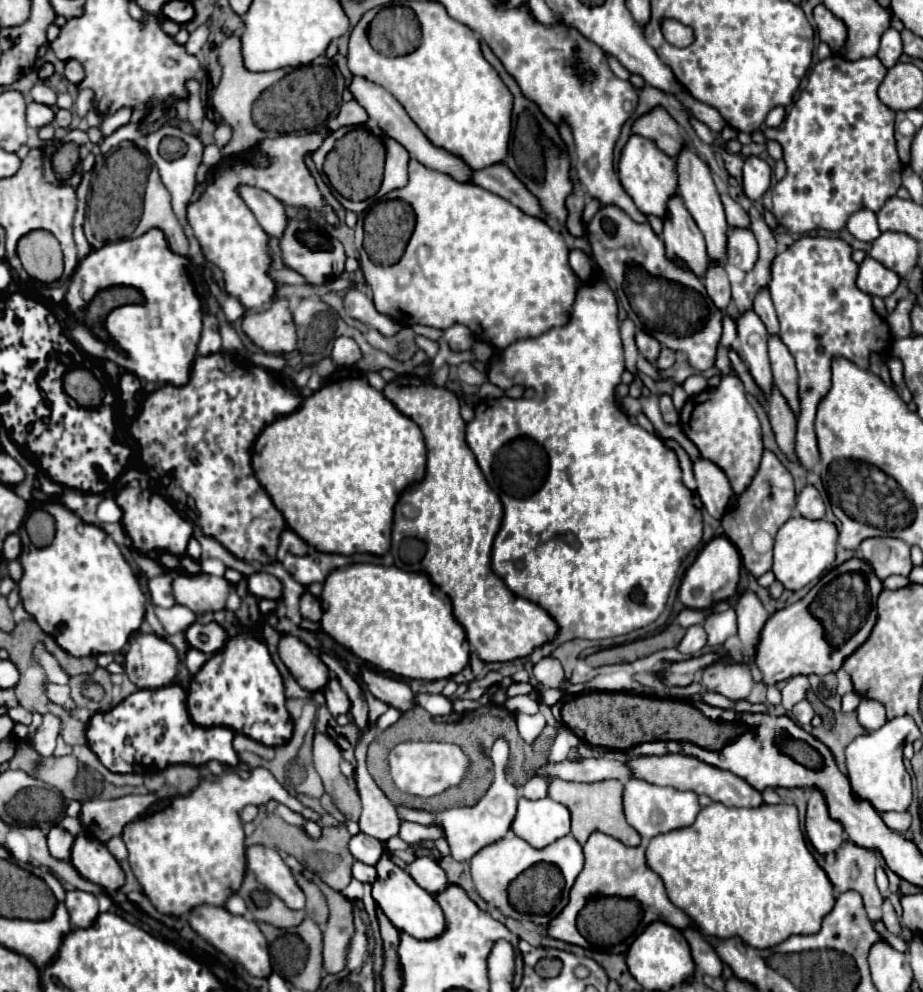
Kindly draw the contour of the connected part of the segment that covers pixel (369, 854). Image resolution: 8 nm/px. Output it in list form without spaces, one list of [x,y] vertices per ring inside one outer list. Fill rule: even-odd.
[[[359,833],[351,839],[349,849],[353,853],[353,857],[365,865],[377,865],[377,861],[383,855],[383,843],[377,841],[375,837],[369,837],[365,833]]]

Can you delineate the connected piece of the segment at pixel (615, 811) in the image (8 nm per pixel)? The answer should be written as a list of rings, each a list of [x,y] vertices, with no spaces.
[[[553,779],[549,783],[549,797],[555,799],[557,803],[565,805],[571,811],[571,835],[581,845],[585,845],[589,835],[595,831],[611,835],[627,847],[641,845],[641,835],[625,821],[621,793],[623,793],[621,781],[601,781],[601,783],[587,785],[587,783],[571,783],[571,781],[563,781],[563,779]]]

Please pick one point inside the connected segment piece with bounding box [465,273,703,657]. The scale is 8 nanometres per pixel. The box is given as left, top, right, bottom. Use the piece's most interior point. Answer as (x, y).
(595, 506)

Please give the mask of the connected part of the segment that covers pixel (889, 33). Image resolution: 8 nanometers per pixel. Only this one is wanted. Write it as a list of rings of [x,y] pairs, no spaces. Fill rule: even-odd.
[[[889,27],[883,37],[881,37],[881,47],[877,57],[881,59],[881,63],[885,67],[893,67],[899,61],[899,55],[903,53],[903,41],[901,41],[901,33],[893,27]]]

